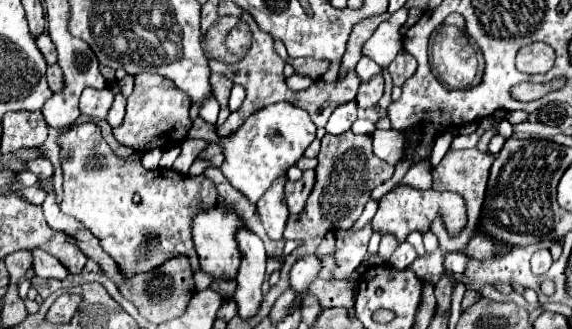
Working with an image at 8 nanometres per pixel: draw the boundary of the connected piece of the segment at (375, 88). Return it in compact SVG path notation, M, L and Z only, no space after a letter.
M375 75L369 83L361 83L355 101L359 107L367 109L367 107L375 107L381 95L383 95L383 75Z

